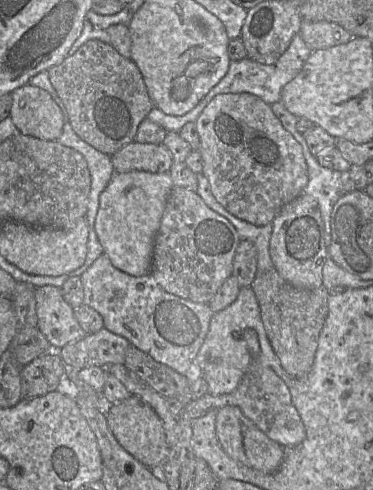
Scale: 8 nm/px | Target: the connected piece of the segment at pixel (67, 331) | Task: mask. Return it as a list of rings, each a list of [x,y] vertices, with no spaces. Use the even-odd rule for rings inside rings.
[[[36,287],[35,299],[37,328],[52,348],[61,348],[86,335],[74,317],[73,307],[64,300],[59,287]]]

